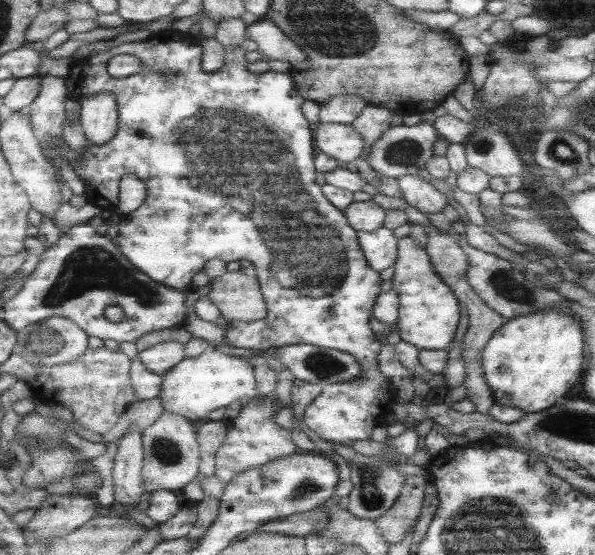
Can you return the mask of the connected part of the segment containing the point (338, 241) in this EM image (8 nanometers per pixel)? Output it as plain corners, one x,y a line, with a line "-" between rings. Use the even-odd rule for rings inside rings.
152,38
150,42
139,41
115,47
109,54
95,58
77,59
72,68
73,78
69,82
79,82
77,93
81,94
80,99
95,96
99,92
115,94
120,106
120,127
115,140
107,146
88,146
87,139
87,151
82,156
72,151
66,141
59,141
58,144
51,141
47,144
50,158
56,166
61,166
63,162
76,166
75,171
86,184
89,203
111,210
120,205
124,176
137,175
145,181
149,190
145,204
139,210
123,216
118,224
119,233
113,242
135,266
157,282
187,290
193,288
195,274
205,271
207,262
213,258
226,263
235,260
251,261
262,282
262,291
270,313
263,321
257,322
228,322
224,318
218,320
216,323
227,323
229,345
215,348
235,346
264,351
306,344
354,355
362,368
360,375
354,381
326,385
322,393
305,409
303,422
309,430
332,444
352,446
356,440
369,440
373,428
384,424
390,413
394,394
388,378
378,369
378,355
383,345
375,337
370,325
372,309
378,294
382,292
383,280
379,277
380,272
368,265
358,242
358,230
351,226
344,211
319,192
319,184
315,182
317,172
314,167
313,126
302,111
305,99
299,94
290,72
256,74
248,70
247,48
244,46
233,48
225,60
225,68
217,72
206,71
203,58
204,48
198,43
-
127,54
141,59
148,69
128,78
113,78
109,74
110,59
-
167,71
178,75
169,78
-
291,288
323,290
303,291
299,292
299,296
329,300
335,298
339,302
333,306
333,314
329,308
329,318
325,318
327,322
291,324

